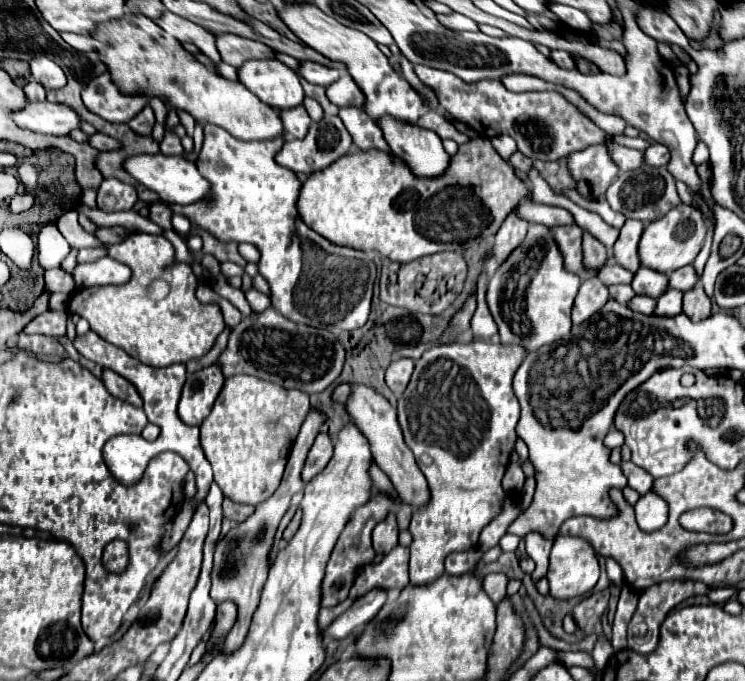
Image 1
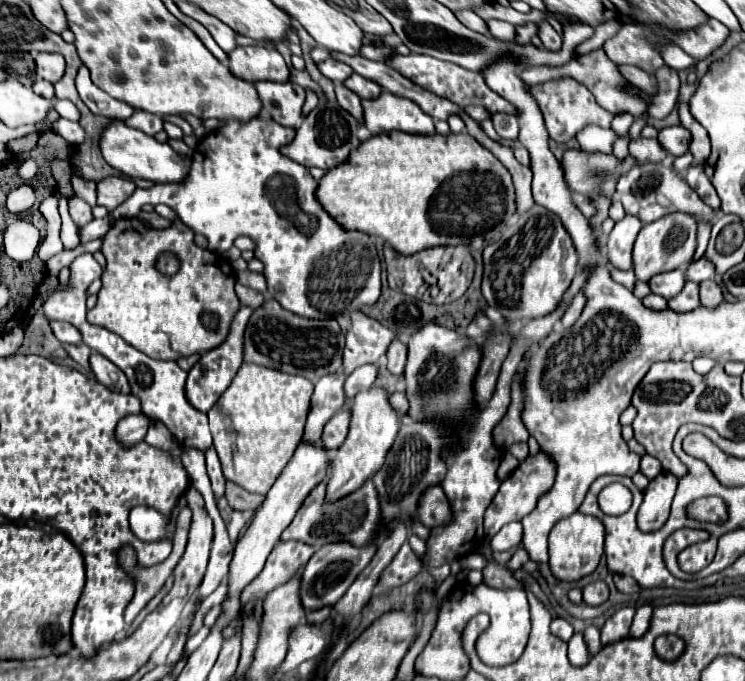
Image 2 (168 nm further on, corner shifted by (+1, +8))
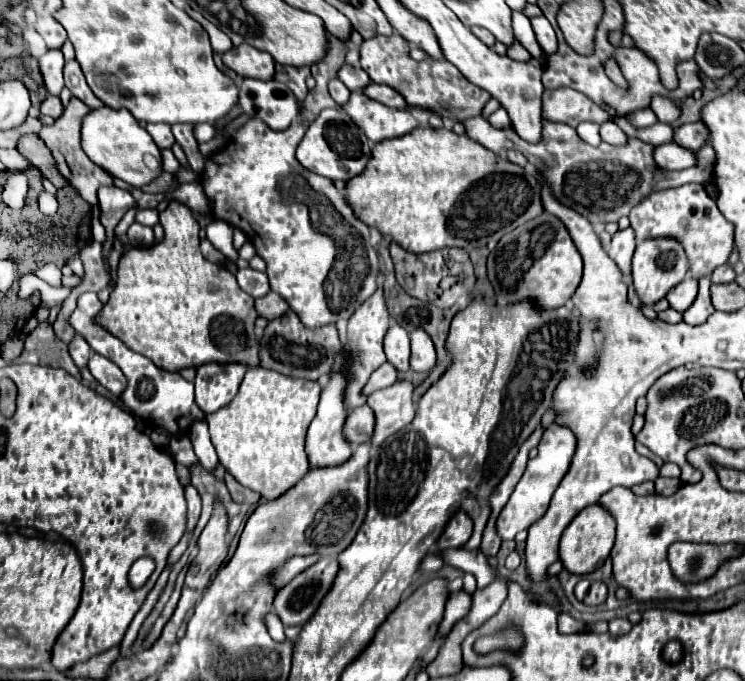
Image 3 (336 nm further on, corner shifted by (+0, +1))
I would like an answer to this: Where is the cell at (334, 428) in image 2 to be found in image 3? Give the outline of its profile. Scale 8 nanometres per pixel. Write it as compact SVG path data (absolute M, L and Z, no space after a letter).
M369 406L355 408L349 418L347 418L347 438L351 438L353 444L363 444L369 442L375 430L375 414Z

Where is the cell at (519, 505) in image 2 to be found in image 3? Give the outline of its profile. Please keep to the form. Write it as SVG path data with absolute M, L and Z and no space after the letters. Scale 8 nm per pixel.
M553 422L545 430L545 434L543 434L543 438L539 442L539 454L537 454L537 458L533 458L533 460L527 462L525 474L521 476L521 480L515 486L509 502L505 504L503 512L499 514L497 532L499 532L499 536L503 540L513 540L517 536L517 532L527 530L533 522L537 522L541 518L541 514L545 514L553 492L557 490L559 482L563 480L563 476L567 474L567 470L571 466L571 458L575 454L575 446L577 446L577 438L575 438L575 432L569 426Z

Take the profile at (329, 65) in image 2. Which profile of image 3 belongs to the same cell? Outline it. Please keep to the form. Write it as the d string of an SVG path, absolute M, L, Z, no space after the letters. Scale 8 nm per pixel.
M343 64L337 76L339 76L339 80L341 80L351 92L355 92L355 90L363 90L363 88L369 86L369 82L371 82L369 74L367 74L363 68L349 66L349 64Z

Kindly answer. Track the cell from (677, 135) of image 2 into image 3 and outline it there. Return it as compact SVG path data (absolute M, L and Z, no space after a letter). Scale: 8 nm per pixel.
M695 122L695 124L683 124L675 130L675 142L679 146L691 148L691 150L699 150L709 138L709 128L705 126L705 122Z

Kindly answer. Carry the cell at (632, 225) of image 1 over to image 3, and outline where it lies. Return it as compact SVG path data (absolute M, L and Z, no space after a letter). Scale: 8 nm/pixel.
M631 228L619 230L613 236L613 240L611 240L609 256L613 258L613 262L621 268L621 272L625 276L631 274L631 258L633 258L633 252L635 252L635 236L633 236L633 230Z

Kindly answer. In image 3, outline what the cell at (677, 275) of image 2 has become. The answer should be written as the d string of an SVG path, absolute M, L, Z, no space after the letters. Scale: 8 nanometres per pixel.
M689 276L679 286L675 286L675 290L671 290L671 294L667 294L667 300L669 300L671 308L675 308L677 312L683 312L695 302L697 290L699 290L699 284L695 282L695 278Z

